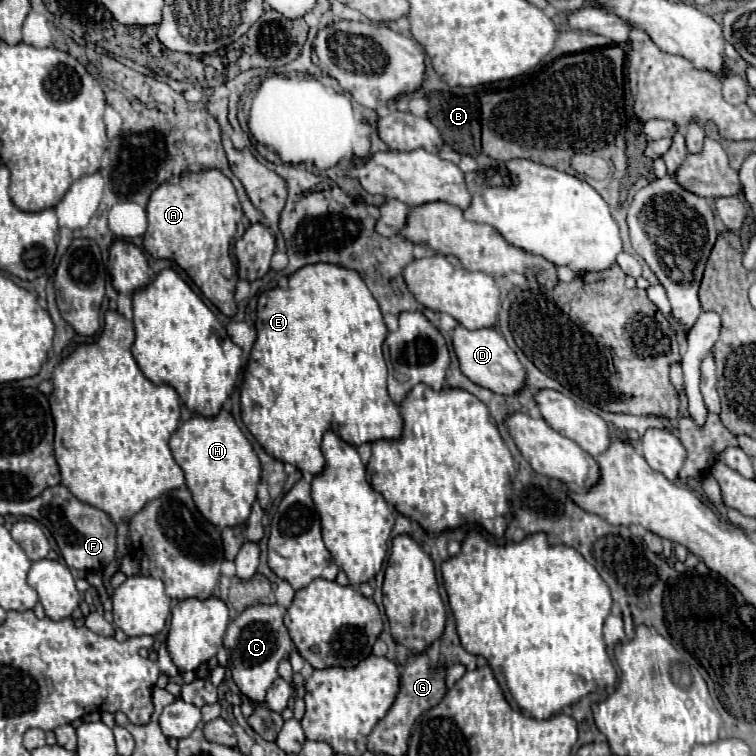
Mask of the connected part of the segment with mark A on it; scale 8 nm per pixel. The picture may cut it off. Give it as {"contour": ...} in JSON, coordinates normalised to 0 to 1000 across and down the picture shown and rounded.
{"contour":[[[286,222],[249,228],[235,243],[212,243],[196,267],[190,331],[204,341],[225,341],[246,357],[267,389],[299,418],[312,415],[310,381],[315,362],[304,341],[304,317],[323,310],[320,275],[307,241]]]}

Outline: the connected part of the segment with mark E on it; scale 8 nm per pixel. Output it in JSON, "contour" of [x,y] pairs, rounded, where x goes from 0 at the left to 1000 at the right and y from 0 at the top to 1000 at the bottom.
{"contour":[[[434,347],[399,352],[394,360],[389,360],[381,368],[381,381],[357,381],[357,384],[347,386],[344,394],[341,394],[341,405],[339,405],[339,452],[331,463],[331,479],[328,479],[323,508],[320,508],[320,558],[325,561],[325,566],[333,571],[333,577],[344,585],[344,590],[357,603],[362,603],[373,611],[384,611],[394,622],[410,624],[413,630],[426,624],[426,619],[429,619],[423,585],[426,585],[426,574],[431,569],[447,571],[447,577],[452,577],[452,582],[458,582],[460,587],[468,587],[468,590],[481,587],[481,585],[495,585],[495,582],[503,582],[503,579],[526,577],[526,571],[532,571],[532,550],[526,545],[526,537],[519,532],[519,526],[513,524],[513,516],[511,516],[513,487],[511,487],[511,479],[508,479],[508,471],[505,471],[505,452],[508,452],[511,442],[513,442],[513,437],[511,437],[508,423],[505,423],[505,413],[500,407],[500,399],[497,399],[497,394],[492,392],[492,386],[487,384],[487,378],[481,376],[481,370],[476,368],[476,362],[471,357],[463,357],[463,354],[455,354],[455,352],[447,352],[447,349],[434,349]]]}

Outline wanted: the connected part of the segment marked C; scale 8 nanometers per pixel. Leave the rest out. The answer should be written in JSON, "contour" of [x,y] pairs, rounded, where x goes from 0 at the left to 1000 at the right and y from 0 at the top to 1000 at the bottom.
{"contour":[[[336,799],[302,825],[296,841],[296,854],[304,862],[302,884],[307,886],[307,897],[317,915],[325,918],[333,929],[347,929],[352,923],[352,913],[368,897],[368,876],[381,870],[389,857],[376,828],[376,812],[378,804],[373,799]]]}

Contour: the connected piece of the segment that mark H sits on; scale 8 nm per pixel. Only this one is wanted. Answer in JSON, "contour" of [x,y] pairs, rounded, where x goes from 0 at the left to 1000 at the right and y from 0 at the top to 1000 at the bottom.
{"contour":[[[294,540],[278,553],[259,548],[241,558],[225,579],[225,595],[243,622],[246,640],[272,688],[291,698],[299,693],[323,693],[328,688],[331,672],[339,661],[344,608],[302,542]]]}

